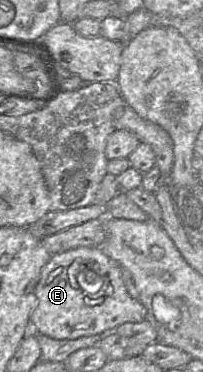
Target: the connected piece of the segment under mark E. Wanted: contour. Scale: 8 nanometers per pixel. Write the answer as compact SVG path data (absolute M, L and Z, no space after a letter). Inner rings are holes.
M78 247L51 255L41 269L35 293L37 303L30 314L31 330L55 339L76 339L82 336L107 334L125 322L143 321L147 315L145 306L128 293L120 265L104 254L99 247ZM83 267L92 268L102 277L103 286L98 293L89 293L77 285L75 276ZM109 285L113 287L113 293L104 299Z

